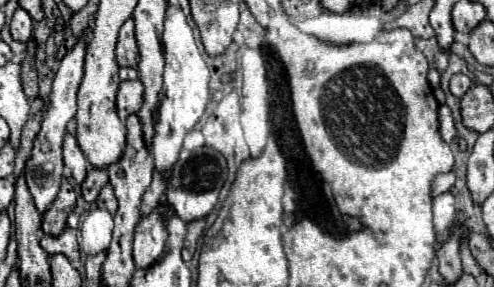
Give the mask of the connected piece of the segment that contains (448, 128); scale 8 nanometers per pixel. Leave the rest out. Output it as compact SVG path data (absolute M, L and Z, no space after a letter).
M440 105L438 119L440 119L440 133L442 133L442 139L444 139L446 143L452 143L454 137L456 137L456 127L454 127L454 117L452 117L452 111L450 111L448 105Z

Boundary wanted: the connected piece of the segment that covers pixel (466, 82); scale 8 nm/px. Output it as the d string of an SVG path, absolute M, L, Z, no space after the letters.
M456 73L450 79L450 91L452 91L454 97L462 97L468 91L470 85L472 85L472 79L468 75L464 75L464 73Z

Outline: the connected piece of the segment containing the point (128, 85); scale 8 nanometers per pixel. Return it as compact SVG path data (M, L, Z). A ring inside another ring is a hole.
M140 79L122 81L120 89L118 89L118 99L116 99L118 117L126 119L128 115L138 113L142 103L144 103L144 85L142 85L142 81Z

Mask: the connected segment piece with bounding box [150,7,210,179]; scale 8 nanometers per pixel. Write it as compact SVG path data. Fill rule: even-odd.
M168 7L168 15L164 21L164 85L158 93L158 107L152 115L154 119L154 137L152 137L152 155L154 155L154 167L168 179L172 165L178 159L178 153L182 149L182 141L186 133L200 121L206 103L208 103L208 67L194 43L192 29L186 23L184 13L178 7Z

